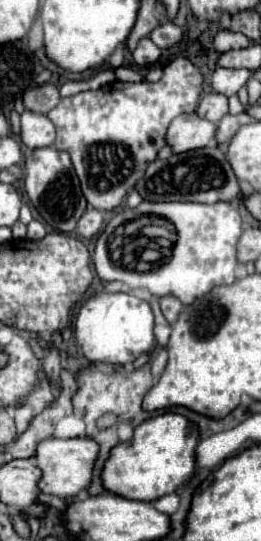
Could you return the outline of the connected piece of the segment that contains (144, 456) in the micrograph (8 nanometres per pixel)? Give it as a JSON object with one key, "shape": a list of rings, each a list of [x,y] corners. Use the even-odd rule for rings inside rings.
{"shape":[[[160,414],[148,418],[134,430],[130,442],[120,442],[104,464],[102,480],[108,492],[128,496],[130,500],[154,502],[160,496],[172,494],[178,486],[194,476],[196,446],[200,442],[200,430],[194,422],[180,414]]]}

